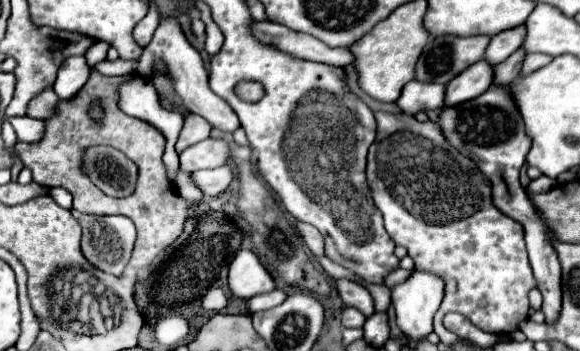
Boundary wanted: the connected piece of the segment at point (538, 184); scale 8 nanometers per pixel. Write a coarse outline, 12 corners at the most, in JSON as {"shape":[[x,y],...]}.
{"shape":[[548,176],[532,180],[526,190],[548,192],[558,180]]}

